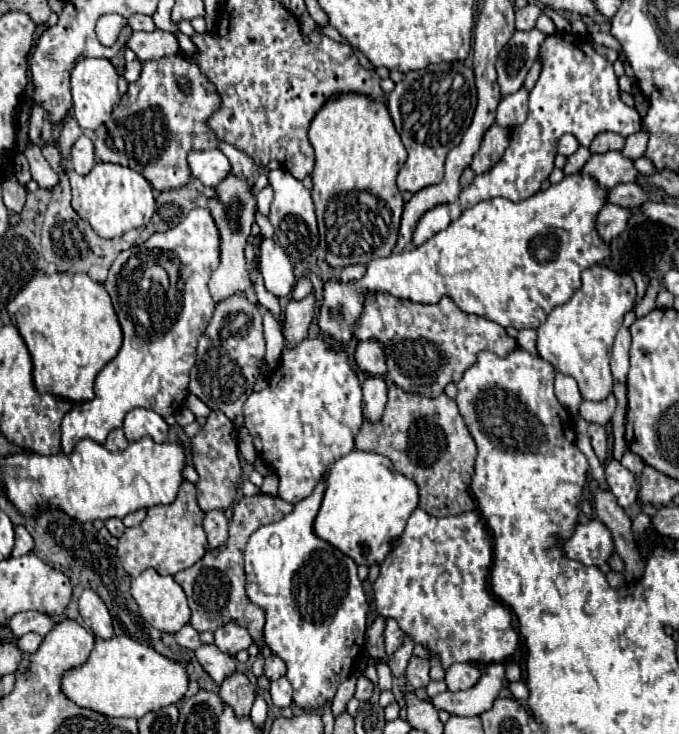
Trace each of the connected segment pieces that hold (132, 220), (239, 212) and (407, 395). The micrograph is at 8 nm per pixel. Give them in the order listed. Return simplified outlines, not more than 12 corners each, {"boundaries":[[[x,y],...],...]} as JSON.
{"boundaries":[[[54,139],[36,143],[72,185],[72,207],[104,239],[150,223],[150,183],[130,167],[64,165]],[[228,173],[208,199],[220,233],[214,303],[250,293],[244,247],[256,215],[252,179]],[[388,383],[356,449],[386,455],[434,517],[474,511],[476,443],[448,395]]]}

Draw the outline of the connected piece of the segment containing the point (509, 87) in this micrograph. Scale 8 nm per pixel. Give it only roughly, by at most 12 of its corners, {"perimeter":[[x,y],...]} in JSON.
{"perimeter":[[514,33],[496,61],[502,97],[524,85],[548,35]]}

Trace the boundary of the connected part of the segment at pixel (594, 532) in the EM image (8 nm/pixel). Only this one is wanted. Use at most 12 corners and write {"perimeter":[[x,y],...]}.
{"perimeter":[[578,523],[562,543],[584,565],[604,565],[614,555],[608,527]]}

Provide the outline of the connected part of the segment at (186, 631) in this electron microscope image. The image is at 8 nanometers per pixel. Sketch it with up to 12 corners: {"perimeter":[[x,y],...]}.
{"perimeter":[[188,623],[176,635],[176,643],[198,649],[198,631]]}

